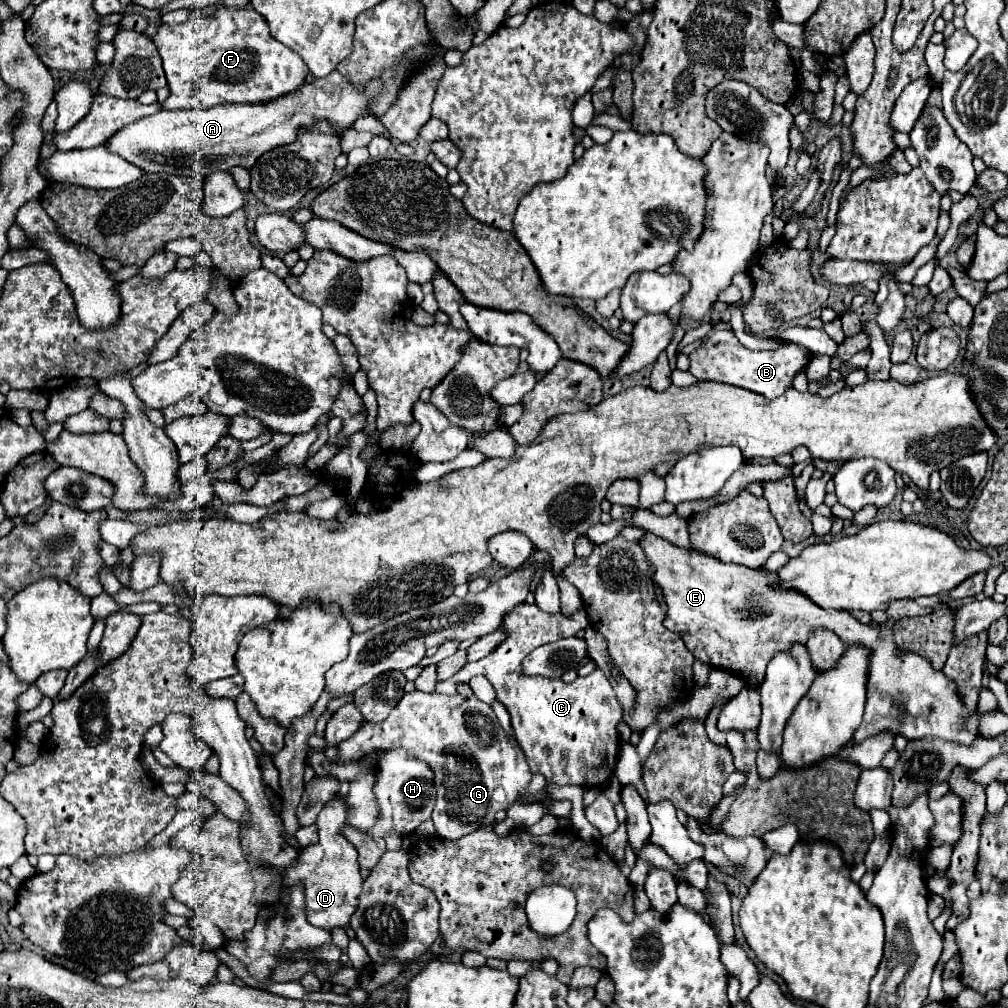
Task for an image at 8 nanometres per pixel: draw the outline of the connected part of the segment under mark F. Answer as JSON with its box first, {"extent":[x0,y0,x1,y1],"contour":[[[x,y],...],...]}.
{"extent":[152,5,308,109],"contour":[[[250,5],[222,7],[210,19],[160,25],[152,39],[164,63],[170,95],[162,109],[208,109],[224,103],[260,103],[298,89],[308,67],[270,35],[268,23]]]}

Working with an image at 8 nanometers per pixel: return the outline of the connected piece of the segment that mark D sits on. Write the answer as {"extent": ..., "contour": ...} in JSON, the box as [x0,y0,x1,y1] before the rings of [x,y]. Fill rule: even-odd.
{"extent":[282,799,362,931],"contour":[[[332,799],[328,801],[328,805],[324,805],[324,809],[320,811],[318,815],[318,837],[320,841],[316,845],[310,845],[310,847],[304,847],[300,853],[298,853],[298,861],[286,869],[284,873],[284,883],[282,883],[282,893],[290,893],[290,887],[292,885],[298,885],[302,883],[304,885],[304,911],[306,911],[306,919],[308,923],[312,921],[314,927],[320,927],[320,929],[326,929],[326,931],[332,931],[334,927],[346,927],[348,921],[350,921],[350,915],[356,911],[356,905],[358,905],[358,895],[362,891],[362,875],[360,875],[360,865],[358,865],[358,853],[356,849],[352,847],[352,843],[348,843],[344,837],[340,837],[340,829],[346,825],[346,815],[348,815],[348,809],[344,809],[344,799]]]}

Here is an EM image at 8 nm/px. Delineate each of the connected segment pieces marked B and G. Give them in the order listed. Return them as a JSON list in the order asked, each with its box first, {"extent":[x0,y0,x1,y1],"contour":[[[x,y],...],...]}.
[{"extent":[688,331,810,399],"contour":[[[714,331],[702,341],[702,345],[694,353],[690,353],[688,371],[698,381],[720,381],[754,391],[766,399],[776,399],[786,389],[790,389],[794,377],[806,369],[806,365],[810,363],[808,353],[810,351],[804,345],[796,343],[786,343],[774,351],[750,351],[740,345],[732,331]]]},{"extent":[338,691,570,839],"contour":[[[410,691],[392,709],[382,723],[364,723],[348,741],[338,745],[340,759],[358,759],[374,749],[388,751],[402,747],[420,759],[426,759],[434,771],[436,805],[432,821],[436,833],[442,839],[460,839],[480,825],[492,825],[494,813],[510,809],[522,797],[526,803],[540,803],[548,807],[548,813],[556,819],[570,823],[570,801],[554,801],[546,793],[532,797],[526,787],[530,785],[530,767],[518,745],[508,739],[508,733],[500,727],[490,705],[476,697],[462,699],[462,695],[438,695]]]}]

